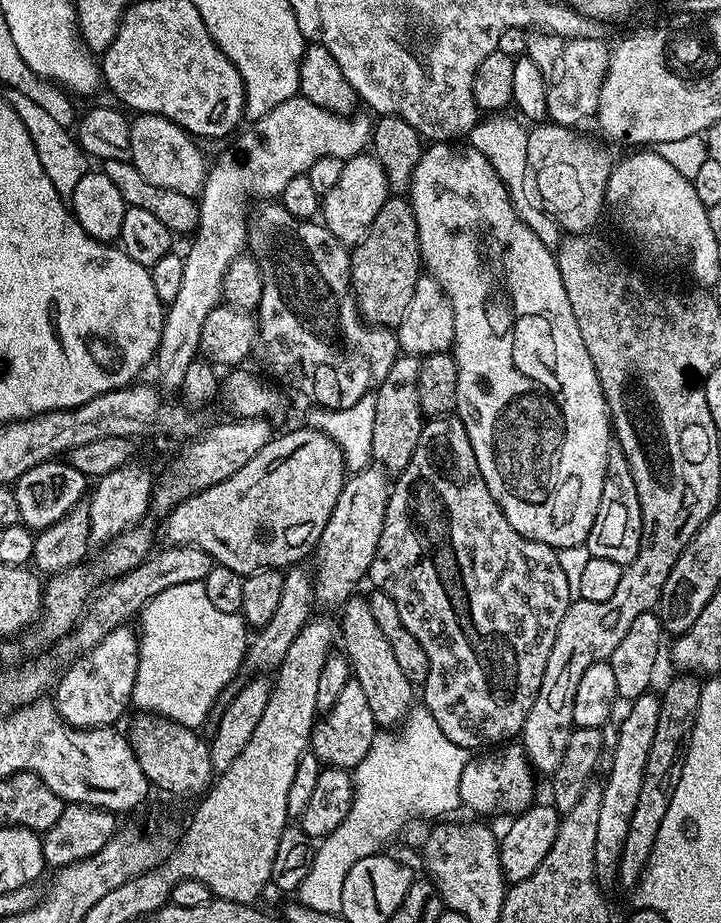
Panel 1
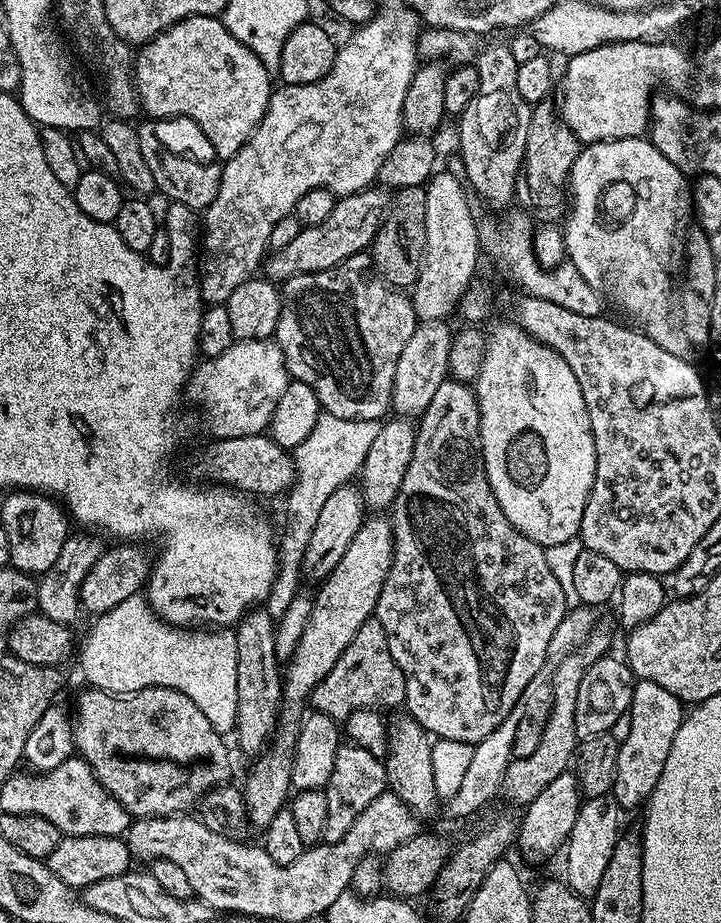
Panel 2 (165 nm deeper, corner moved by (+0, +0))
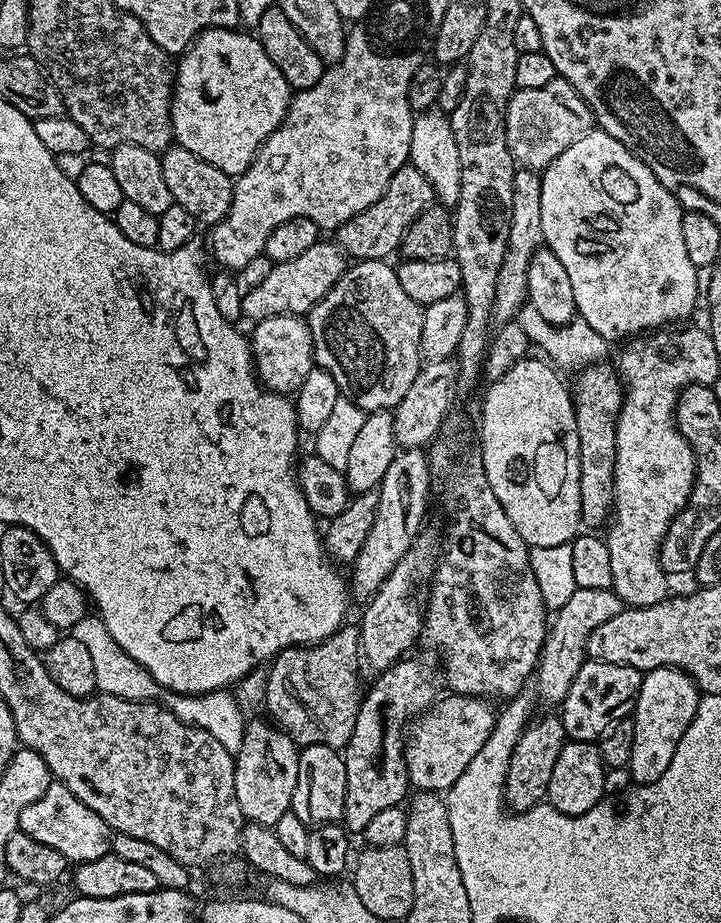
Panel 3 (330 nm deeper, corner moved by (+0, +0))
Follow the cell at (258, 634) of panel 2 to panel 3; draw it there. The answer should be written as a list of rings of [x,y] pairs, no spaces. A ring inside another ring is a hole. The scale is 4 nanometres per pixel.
[[[264,720],[247,721],[242,746],[234,754],[234,794],[245,821],[274,826],[291,809],[294,786],[298,786],[300,748],[283,727]]]

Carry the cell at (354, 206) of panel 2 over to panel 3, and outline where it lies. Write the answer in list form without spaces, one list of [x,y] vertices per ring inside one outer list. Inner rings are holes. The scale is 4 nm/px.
[[[411,162],[404,164],[396,171],[394,178],[390,178],[378,202],[366,206],[362,214],[354,214],[354,218],[335,229],[335,243],[339,244],[353,261],[388,260],[391,252],[395,248],[397,251],[403,245],[410,222],[414,222],[414,218],[418,218],[418,214],[422,214],[422,210],[426,210],[433,203],[432,187],[422,170],[415,168]]]

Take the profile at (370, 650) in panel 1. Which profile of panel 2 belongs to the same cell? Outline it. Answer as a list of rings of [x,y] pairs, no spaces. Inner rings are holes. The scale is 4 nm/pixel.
[[[401,714],[388,724],[388,755],[384,760],[388,788],[419,818],[434,815],[438,803],[434,786],[433,743],[433,737],[413,716]]]

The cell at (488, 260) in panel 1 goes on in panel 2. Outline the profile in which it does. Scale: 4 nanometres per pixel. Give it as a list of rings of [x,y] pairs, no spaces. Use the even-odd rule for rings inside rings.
[[[496,324],[487,333],[486,358],[482,358],[482,370],[474,382],[474,391],[478,410],[480,411],[480,455],[484,457],[484,472],[488,475],[490,490],[494,498],[498,498],[498,506],[502,506],[502,514],[526,538],[530,538],[541,548],[558,546],[558,542],[566,542],[580,535],[580,523],[592,483],[596,477],[596,451],[594,450],[594,434],[590,430],[590,414],[586,414],[586,402],[582,398],[582,390],[578,390],[578,378],[574,378],[574,370],[562,362],[562,358],[554,350],[550,350],[542,342],[538,342],[530,334],[520,329],[519,324]]]

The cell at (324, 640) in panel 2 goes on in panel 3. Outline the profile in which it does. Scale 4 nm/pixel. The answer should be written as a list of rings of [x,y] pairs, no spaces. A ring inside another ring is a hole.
[[[418,448],[397,451],[396,457],[390,462],[390,470],[386,470],[380,480],[378,514],[374,514],[374,526],[351,569],[350,592],[355,599],[357,596],[360,602],[371,600],[394,566],[398,566],[402,554],[406,554],[416,537],[421,535],[420,523],[428,512],[428,491],[431,493],[433,488],[427,455]]]

